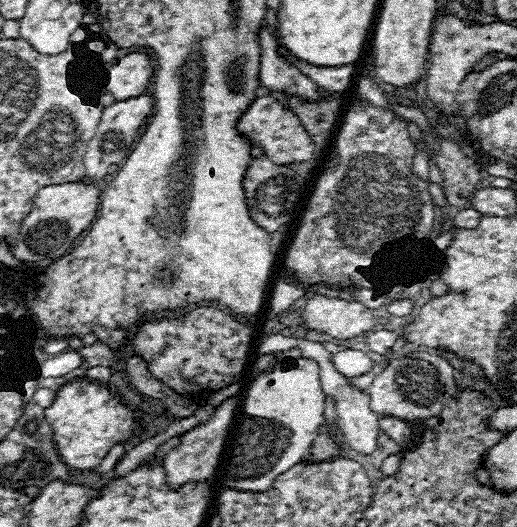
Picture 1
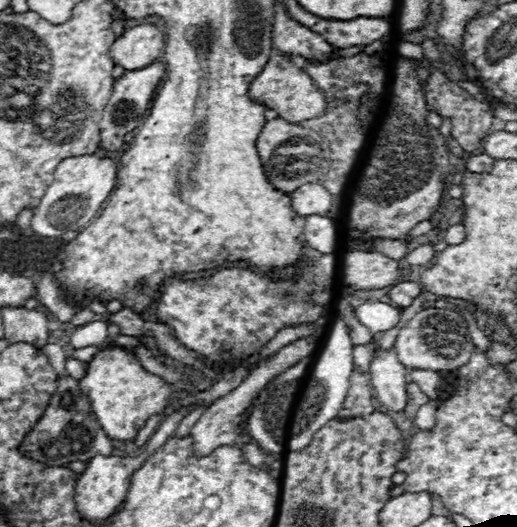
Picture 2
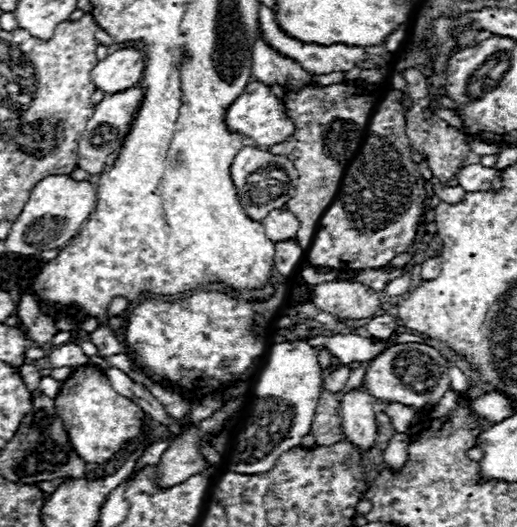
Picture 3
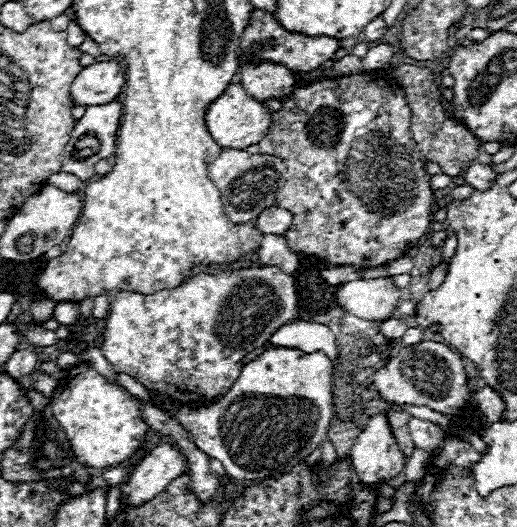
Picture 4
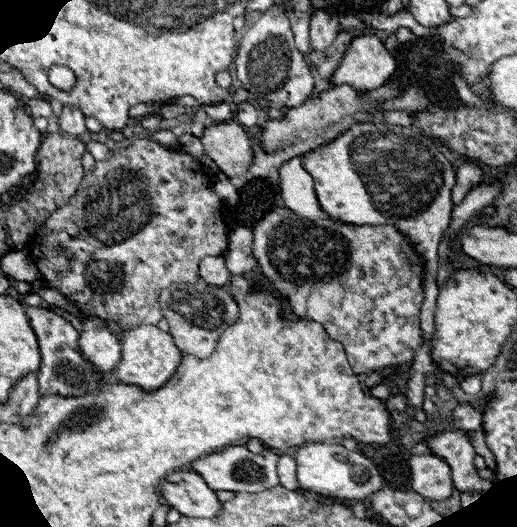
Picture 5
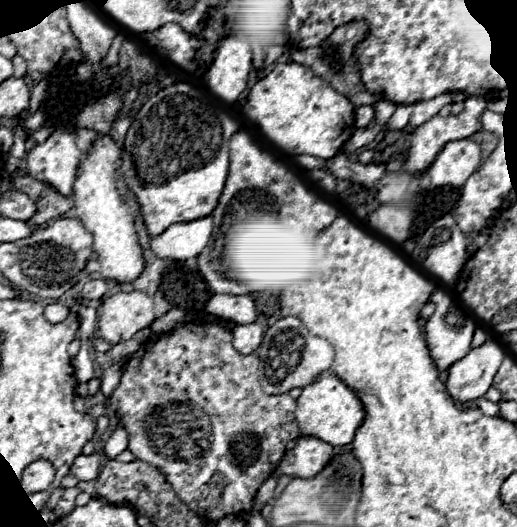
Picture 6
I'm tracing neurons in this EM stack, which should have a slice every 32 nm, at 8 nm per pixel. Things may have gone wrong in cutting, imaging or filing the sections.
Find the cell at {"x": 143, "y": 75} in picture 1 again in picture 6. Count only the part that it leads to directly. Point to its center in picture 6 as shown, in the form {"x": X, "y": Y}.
{"x": 469, "y": 377}

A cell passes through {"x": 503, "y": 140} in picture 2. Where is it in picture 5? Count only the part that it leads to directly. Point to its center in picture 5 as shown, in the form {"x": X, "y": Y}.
{"x": 72, "y": 121}

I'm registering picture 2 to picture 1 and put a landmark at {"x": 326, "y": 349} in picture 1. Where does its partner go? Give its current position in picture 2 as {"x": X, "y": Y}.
{"x": 352, "y": 304}

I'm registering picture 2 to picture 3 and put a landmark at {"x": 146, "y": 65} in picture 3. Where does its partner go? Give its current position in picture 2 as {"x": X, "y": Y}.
{"x": 163, "y": 44}

